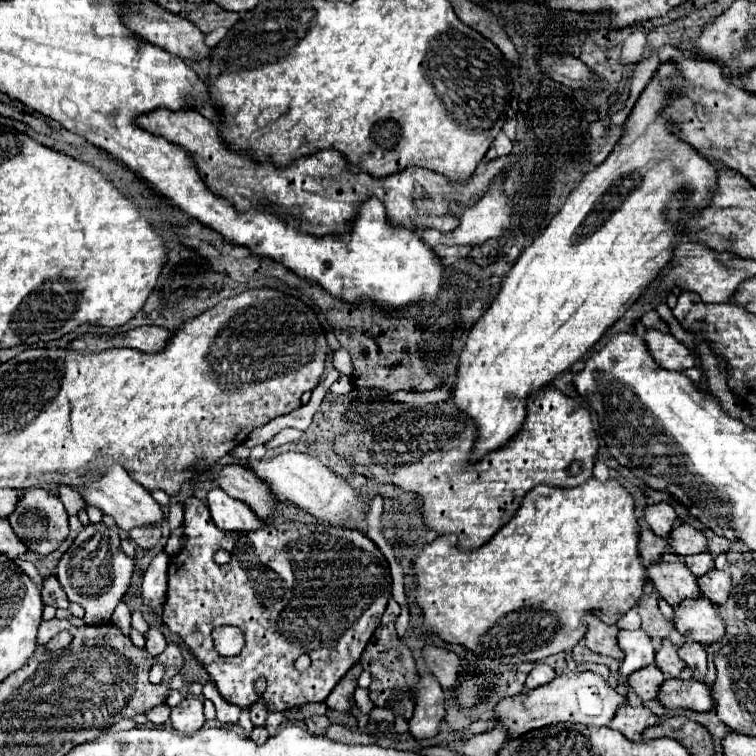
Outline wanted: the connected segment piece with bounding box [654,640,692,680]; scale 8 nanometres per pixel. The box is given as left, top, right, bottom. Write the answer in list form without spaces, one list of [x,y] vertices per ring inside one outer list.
[[[662,640],[660,650],[656,652],[656,660],[654,664],[672,678],[680,678],[680,680],[690,680],[692,678],[692,670],[680,660],[680,656],[676,654],[676,646],[670,640]]]

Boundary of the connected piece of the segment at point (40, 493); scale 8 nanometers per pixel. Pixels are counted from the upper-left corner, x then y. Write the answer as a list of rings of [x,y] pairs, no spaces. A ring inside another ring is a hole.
[[[32,488],[24,492],[24,498],[16,504],[16,510],[10,514],[10,526],[14,528],[16,536],[36,554],[50,554],[62,546],[62,542],[68,538],[68,514],[64,510],[64,504],[58,496],[54,496],[48,490]]]

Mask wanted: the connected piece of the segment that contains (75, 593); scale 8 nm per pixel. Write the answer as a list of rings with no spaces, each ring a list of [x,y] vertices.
[[[90,524],[80,530],[68,552],[58,562],[58,582],[62,584],[70,602],[84,608],[86,624],[106,624],[122,596],[126,594],[132,578],[132,558],[128,558],[120,548],[118,530],[100,524]]]

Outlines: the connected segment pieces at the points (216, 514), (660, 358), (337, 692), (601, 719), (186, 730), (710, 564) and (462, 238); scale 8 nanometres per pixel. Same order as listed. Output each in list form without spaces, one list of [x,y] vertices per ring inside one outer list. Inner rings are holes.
[[[222,488],[208,492],[208,508],[214,524],[224,532],[254,532],[262,528],[262,522],[256,518],[256,514],[244,502],[230,498]]]
[[[646,330],[642,338],[646,340],[646,346],[660,368],[682,372],[694,366],[690,350],[684,344],[680,344],[672,334],[664,334],[660,330]]]
[[[356,664],[354,668],[350,668],[350,672],[338,682],[338,686],[330,692],[330,696],[326,698],[326,706],[330,710],[338,710],[338,712],[348,712],[352,708],[352,694],[356,690],[356,680],[362,674],[362,666]]]
[[[592,672],[582,674],[564,674],[556,676],[550,684],[544,684],[536,690],[522,692],[510,698],[502,698],[494,706],[494,718],[496,728],[508,730],[508,740],[518,738],[530,730],[538,730],[550,724],[558,722],[580,722],[580,724],[592,724],[592,726],[608,726],[608,722],[614,718],[614,712],[618,706],[626,702],[624,696],[620,696],[614,688],[610,688],[602,676]]]
[[[186,698],[182,700],[176,708],[172,708],[172,726],[174,730],[182,734],[192,734],[204,726],[204,712],[202,712],[202,702],[196,698]]]
[[[700,552],[700,554],[686,556],[684,562],[686,562],[686,566],[690,568],[690,572],[692,572],[694,576],[702,576],[702,574],[706,574],[708,570],[714,568],[714,558],[712,558],[708,552]]]
[[[494,180],[494,184],[490,186],[490,192],[484,194],[484,198],[480,198],[474,206],[470,208],[458,208],[452,206],[452,210],[458,214],[460,218],[460,226],[454,232],[442,234],[436,230],[420,230],[420,238],[430,244],[430,246],[438,246],[438,244],[446,244],[446,246],[454,246],[454,244],[482,244],[484,240],[490,240],[490,236],[498,236],[498,232],[504,232],[510,228],[512,216],[510,216],[510,206],[508,206],[508,198],[502,192],[502,184],[504,180]]]

